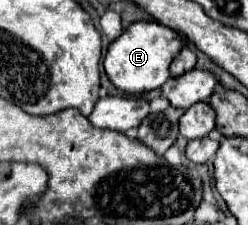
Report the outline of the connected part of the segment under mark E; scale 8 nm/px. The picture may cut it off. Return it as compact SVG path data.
M133 22L117 40L111 42L103 66L109 80L123 92L145 94L163 86L169 78L169 64L185 48L187 38L181 32L175 32L157 22Z

